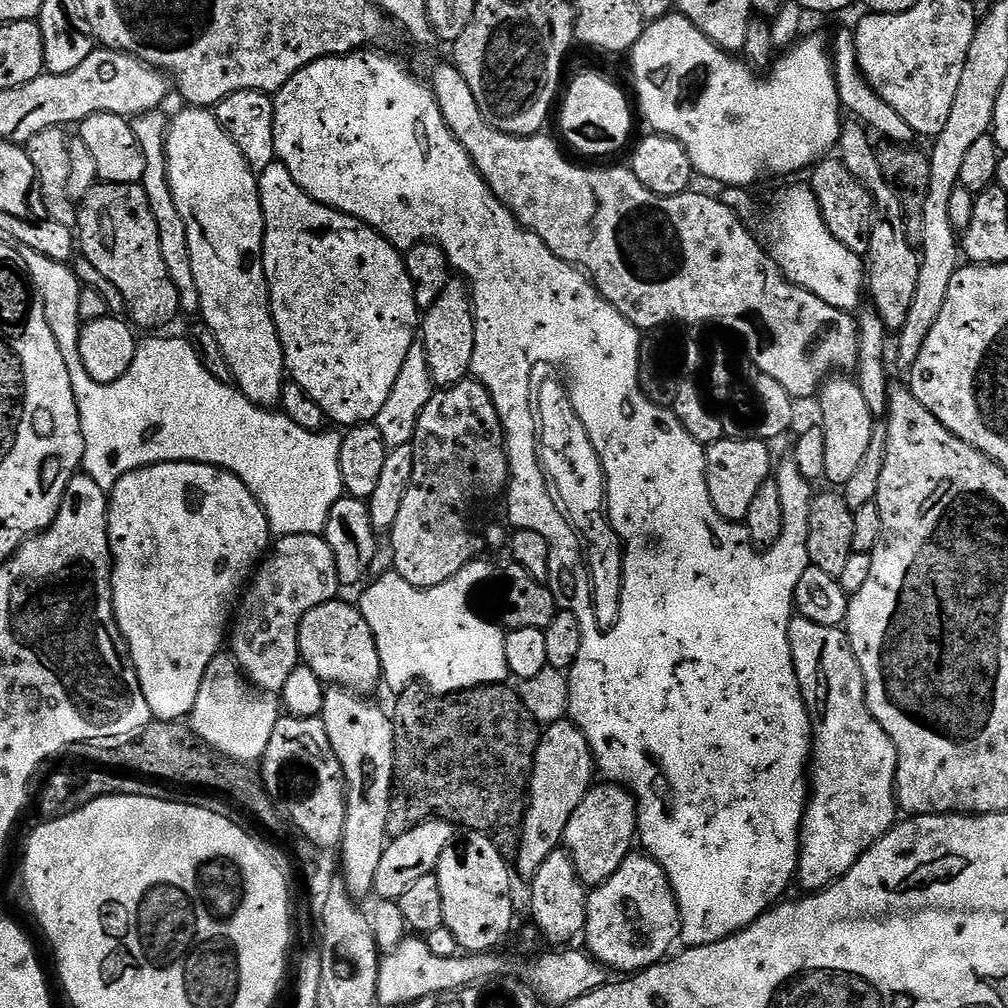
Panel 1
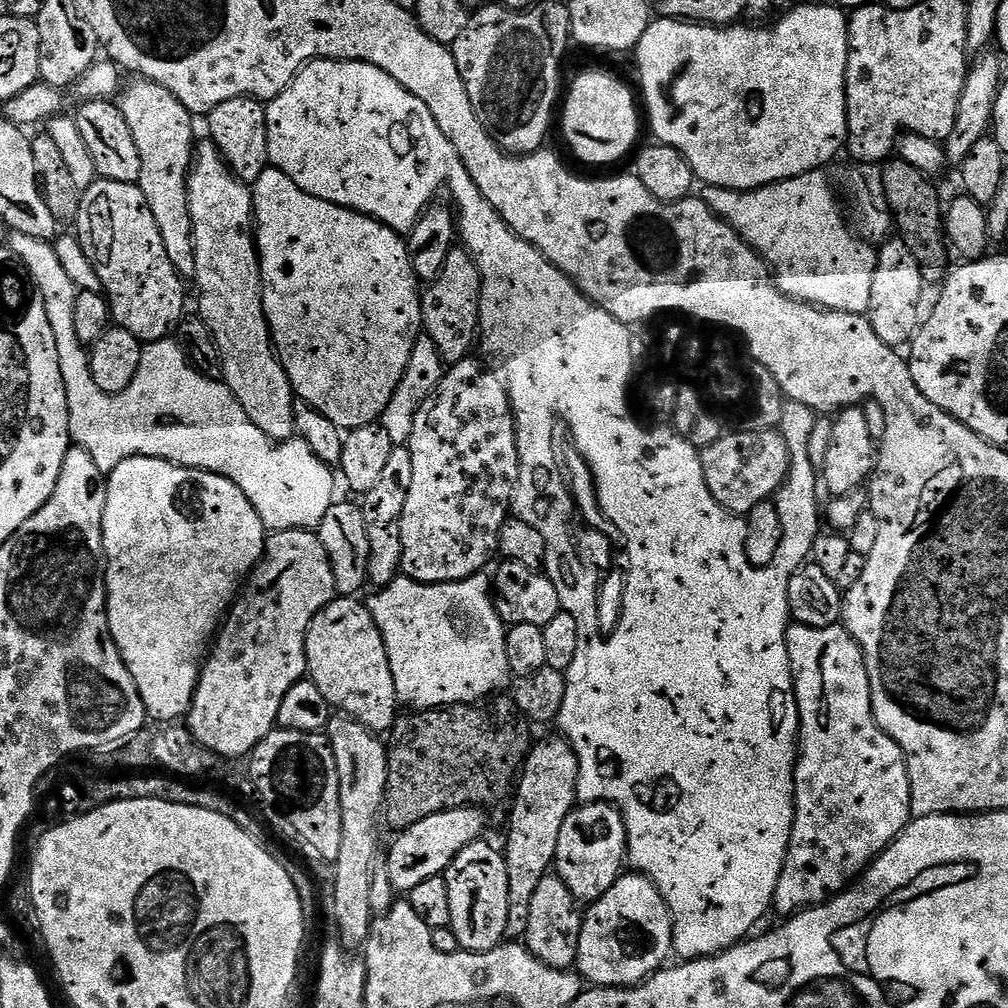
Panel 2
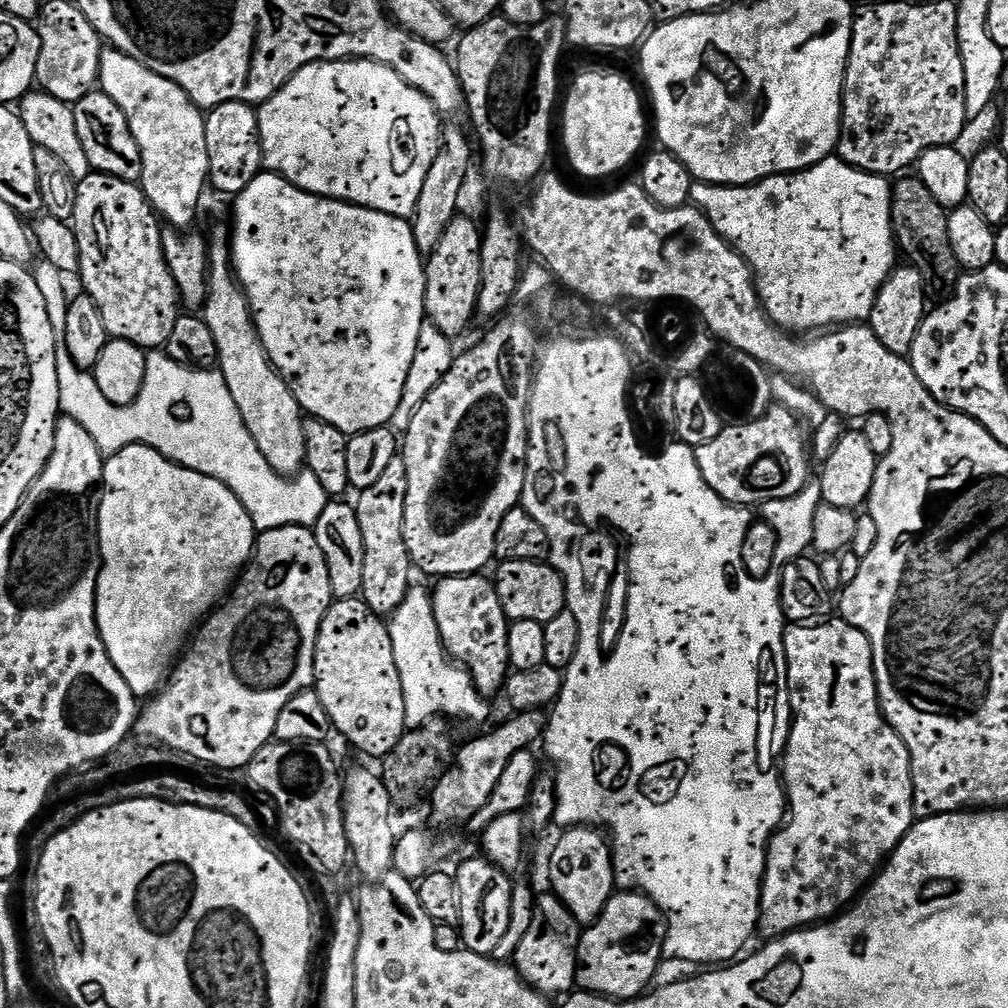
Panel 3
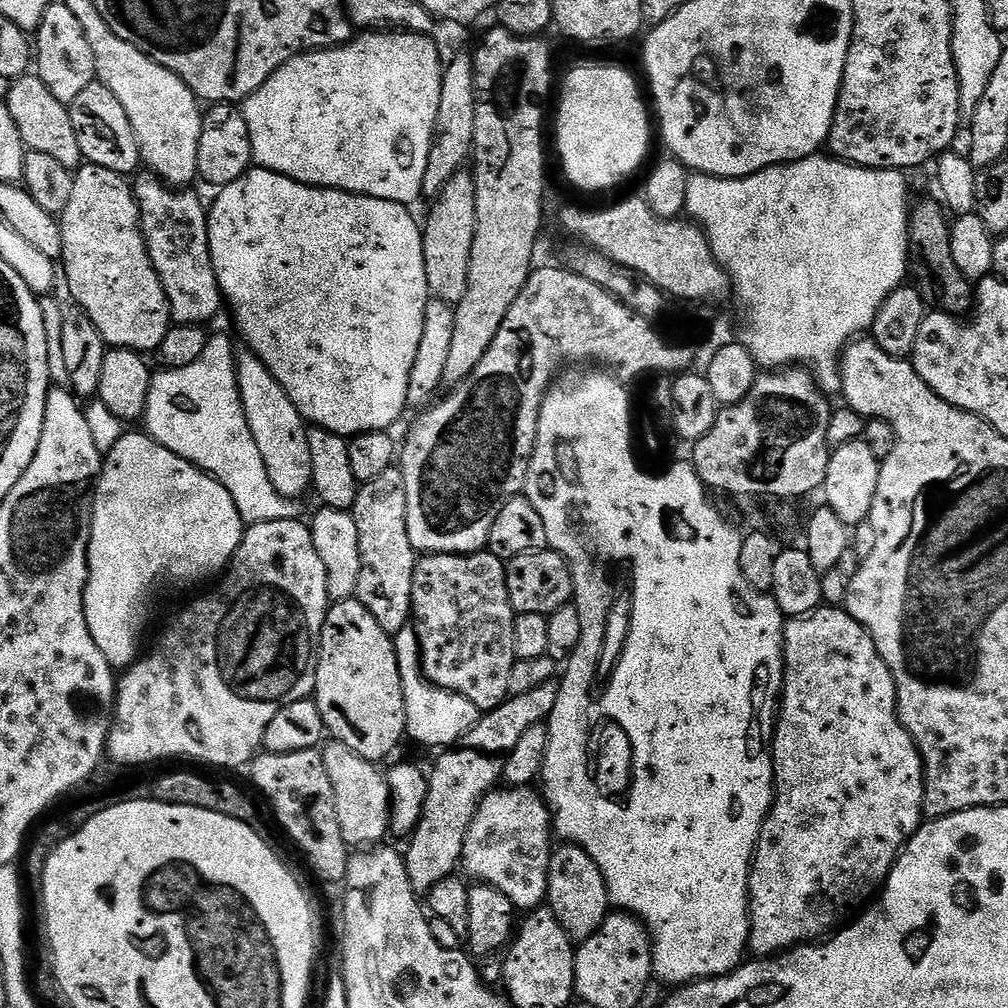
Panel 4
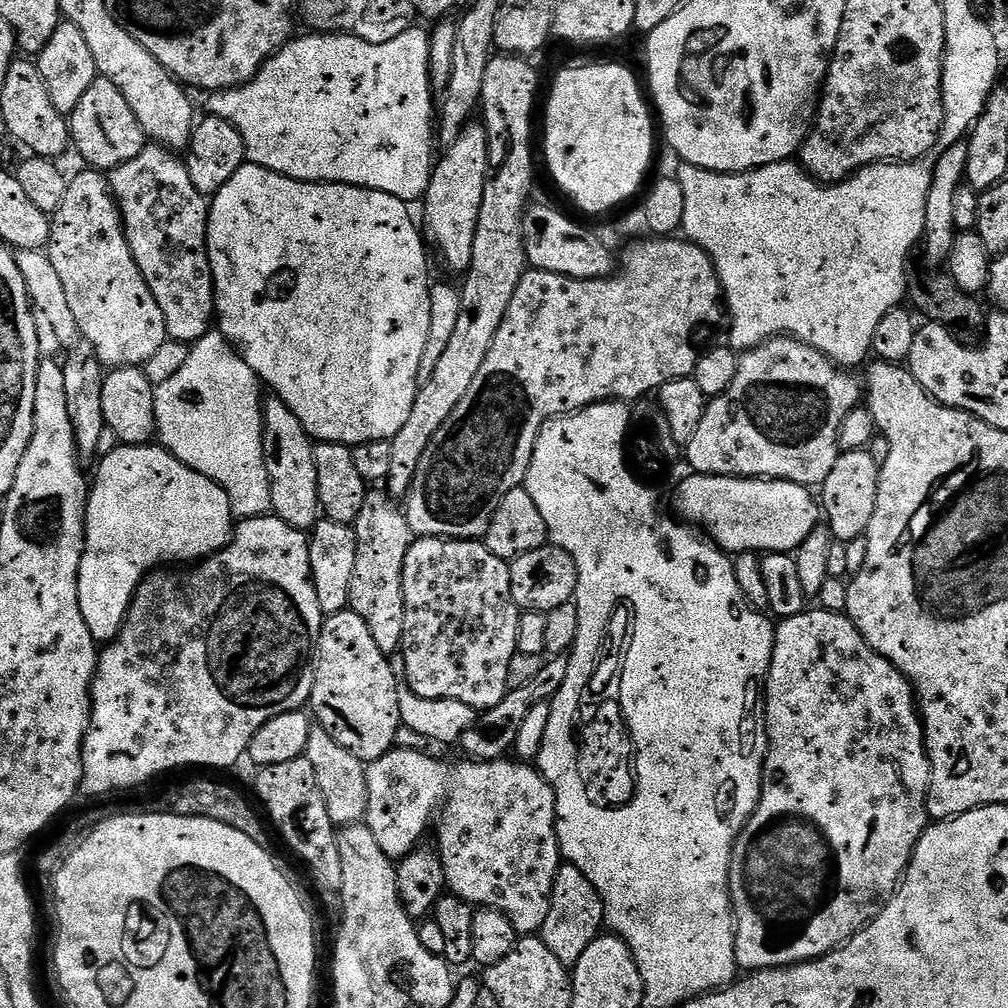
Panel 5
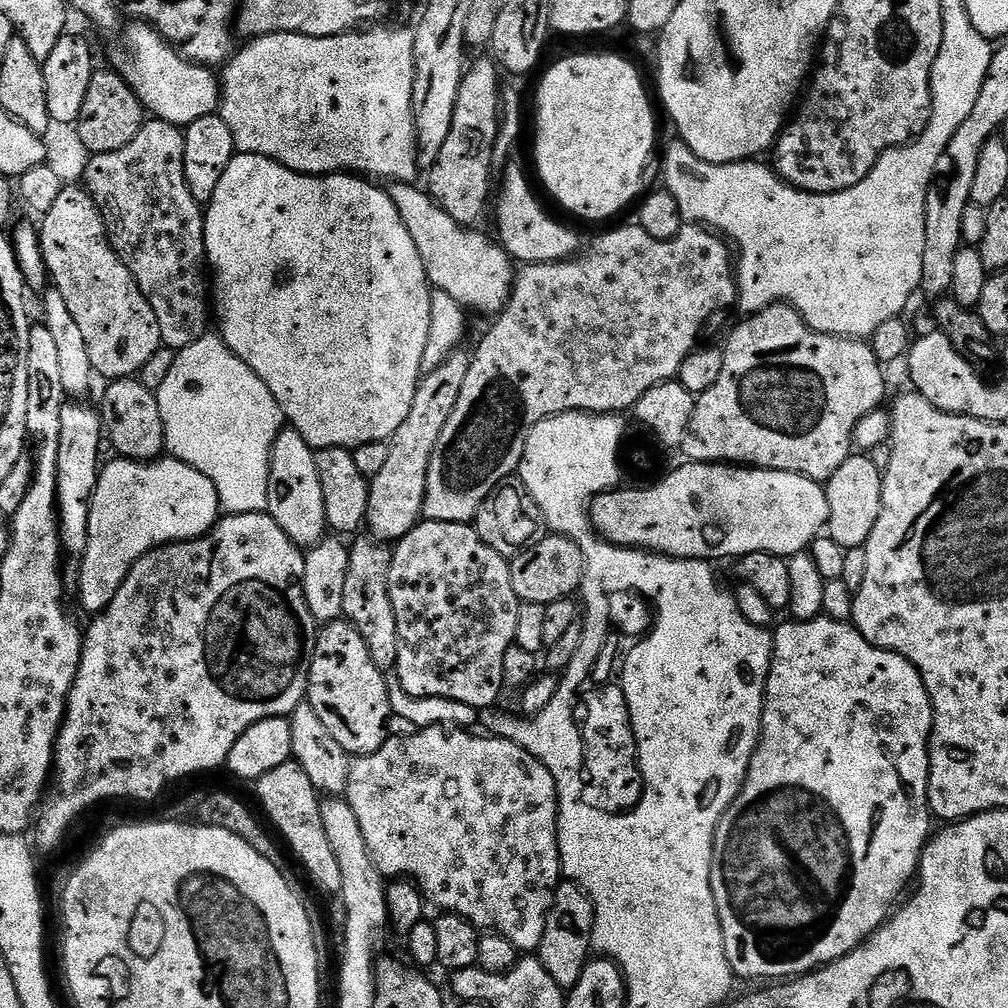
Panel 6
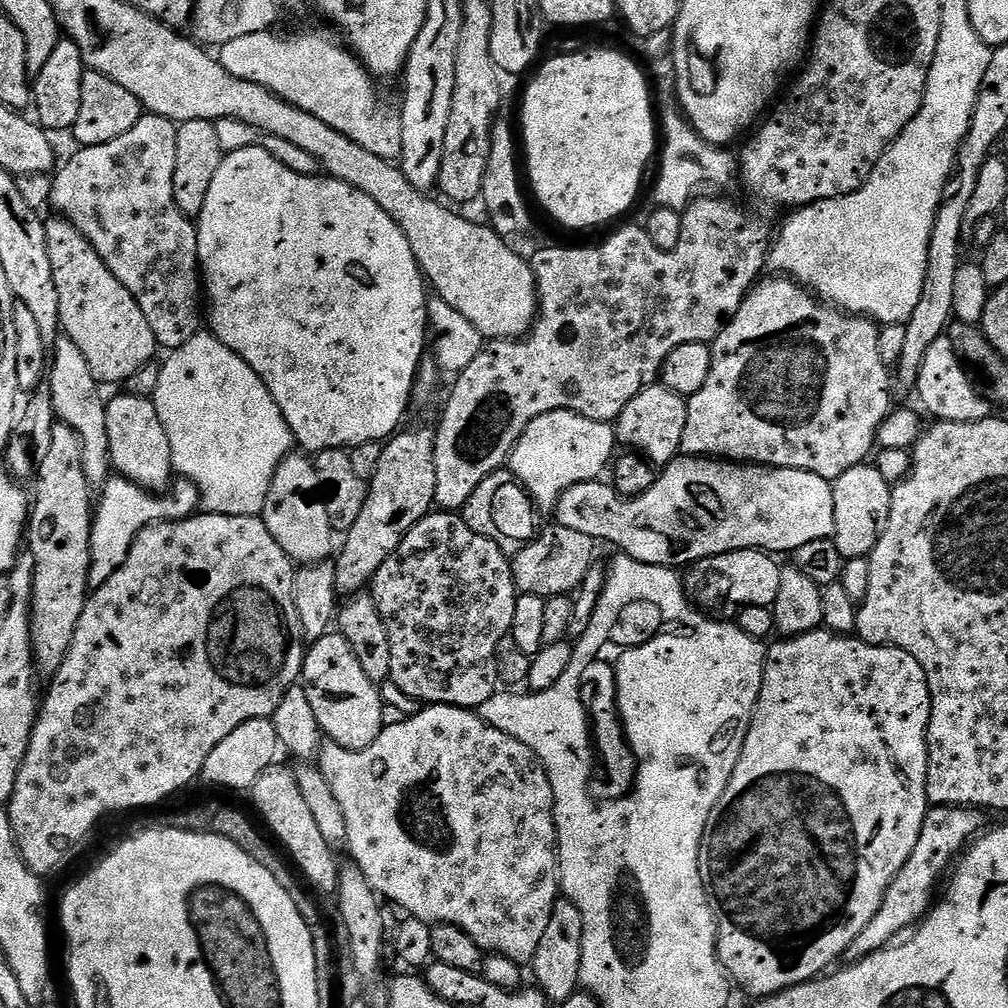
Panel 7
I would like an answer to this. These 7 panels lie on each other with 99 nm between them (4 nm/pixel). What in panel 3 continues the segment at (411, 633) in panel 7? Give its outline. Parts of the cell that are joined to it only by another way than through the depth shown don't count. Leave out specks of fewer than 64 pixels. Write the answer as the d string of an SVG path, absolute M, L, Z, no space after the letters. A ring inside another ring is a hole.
M487 575L446 576L431 589L434 620L445 651L472 676L478 692L485 698L499 693L510 671L508 615L502 610L498 590Z

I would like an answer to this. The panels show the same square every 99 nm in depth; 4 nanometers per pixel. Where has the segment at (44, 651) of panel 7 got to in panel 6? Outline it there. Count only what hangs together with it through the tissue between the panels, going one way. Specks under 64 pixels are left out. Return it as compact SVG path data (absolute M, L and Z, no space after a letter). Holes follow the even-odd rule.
M66 402L64 403L64 405L62 406L62 414L59 417L59 425L58 425L58 478L56 479L56 511L60 513L60 546L61 546L63 555L67 557L67 559L69 556L69 558L72 559L73 562L79 562L83 560L84 558L84 551L86 550L86 542L88 541L88 527L90 526L90 510L92 509L92 492L96 489L96 483L98 482L98 478L100 477L100 469L102 467L102 459L100 460L100 440L102 444L102 437L105 435L104 422L103 420L100 419L99 411L97 411L97 409L93 407L93 405L91 408L90 405L84 404L84 403L88 403L88 402Z

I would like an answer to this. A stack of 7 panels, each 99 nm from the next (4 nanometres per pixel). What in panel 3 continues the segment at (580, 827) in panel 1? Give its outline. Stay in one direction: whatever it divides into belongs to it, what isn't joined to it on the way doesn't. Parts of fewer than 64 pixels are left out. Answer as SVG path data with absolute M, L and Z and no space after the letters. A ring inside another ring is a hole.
M585 826L583 828L569 828L559 833L560 841L548 860L548 880L552 883L551 891L570 910L577 924L587 926L593 924L602 914L608 899L613 896L616 888L616 875L612 865L612 846L609 837L599 828Z

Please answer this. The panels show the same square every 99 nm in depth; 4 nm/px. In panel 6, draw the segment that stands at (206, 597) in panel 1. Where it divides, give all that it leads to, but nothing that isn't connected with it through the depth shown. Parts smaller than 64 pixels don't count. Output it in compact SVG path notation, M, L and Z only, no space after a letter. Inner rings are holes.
M115 458L103 465L96 489L92 492L92 509L90 510L90 526L88 541L80 568L80 604L91 614L99 614L110 606L114 594L118 594L118 586L130 574L134 562L142 558L150 550L161 548L163 544L177 544L183 540L193 540L215 526L222 515L218 490L206 474L198 474L194 466L175 458L157 458L147 462Z

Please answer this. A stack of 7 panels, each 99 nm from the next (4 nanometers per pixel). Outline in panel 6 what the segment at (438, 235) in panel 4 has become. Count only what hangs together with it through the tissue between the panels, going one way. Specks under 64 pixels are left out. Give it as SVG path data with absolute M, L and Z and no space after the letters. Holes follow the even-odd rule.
M487 59L476 60L473 64L471 61L465 71L462 86L458 86L458 102L454 106L454 122L450 122L450 134L438 153L438 162L426 172L428 195L450 214L450 218L454 218L454 222L465 226L479 225L484 203L487 200L489 203L494 192L492 159L502 115L502 72L495 59Z

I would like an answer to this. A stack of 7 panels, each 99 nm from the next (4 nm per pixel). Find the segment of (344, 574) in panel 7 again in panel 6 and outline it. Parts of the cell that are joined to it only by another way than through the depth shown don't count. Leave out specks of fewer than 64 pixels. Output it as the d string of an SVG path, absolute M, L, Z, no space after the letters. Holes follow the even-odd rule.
M457 350L450 353L446 362L438 366L438 370L427 373L416 388L414 406L410 406L406 422L402 422L392 439L387 441L390 454L384 463L382 474L370 481L368 490L366 528L375 539L395 542L404 537L415 524L420 523L430 458L434 454L438 434L442 434L442 426L446 426L446 418L450 418L454 410L454 402L458 402L458 394L462 394L462 382L466 382L471 361L472 357L467 351L464 353L464 350Z

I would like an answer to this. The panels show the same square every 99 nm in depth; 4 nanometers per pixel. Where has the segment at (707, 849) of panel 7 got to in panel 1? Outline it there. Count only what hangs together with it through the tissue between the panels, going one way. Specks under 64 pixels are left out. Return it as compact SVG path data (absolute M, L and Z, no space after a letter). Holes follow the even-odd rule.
M793 615L788 631L790 638L790 650L792 651L792 661L796 667L796 677L800 683L800 693L804 699L804 704L808 708L808 717L812 719L812 754L810 757L810 795L808 797L808 809L804 811L804 821L800 827L800 861L796 867L795 883L804 887L805 893L820 892L823 888L829 888L835 880L841 880L858 862L858 858L873 844L878 843L890 829L895 828L898 823L898 805L896 803L896 751L894 742L882 730L882 726L870 714L868 709L868 695L864 689L864 679L862 670L858 666L856 656L852 648L848 645L848 638L843 627L831 628L830 626L818 626L818 622L810 622L804 616Z

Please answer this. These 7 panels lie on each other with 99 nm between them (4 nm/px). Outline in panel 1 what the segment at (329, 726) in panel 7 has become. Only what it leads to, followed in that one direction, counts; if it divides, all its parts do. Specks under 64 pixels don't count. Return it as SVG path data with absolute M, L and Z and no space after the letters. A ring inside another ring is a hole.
M344 598L314 606L314 610L302 618L300 658L303 667L314 670L325 685L350 688L361 694L372 694L368 692L381 687L382 673L375 636L359 607L355 603L347 604Z

